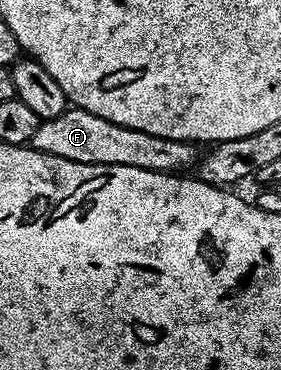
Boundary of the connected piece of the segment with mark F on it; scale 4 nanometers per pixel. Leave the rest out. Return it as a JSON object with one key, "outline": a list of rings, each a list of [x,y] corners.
{"outline":[[[66,108],[58,116],[43,119],[30,145],[38,152],[62,156],[62,160],[74,160],[82,164],[122,164],[130,168],[157,170],[163,174],[182,172],[186,166],[193,165],[193,143],[150,136],[150,132],[138,132],[75,108]]]}

